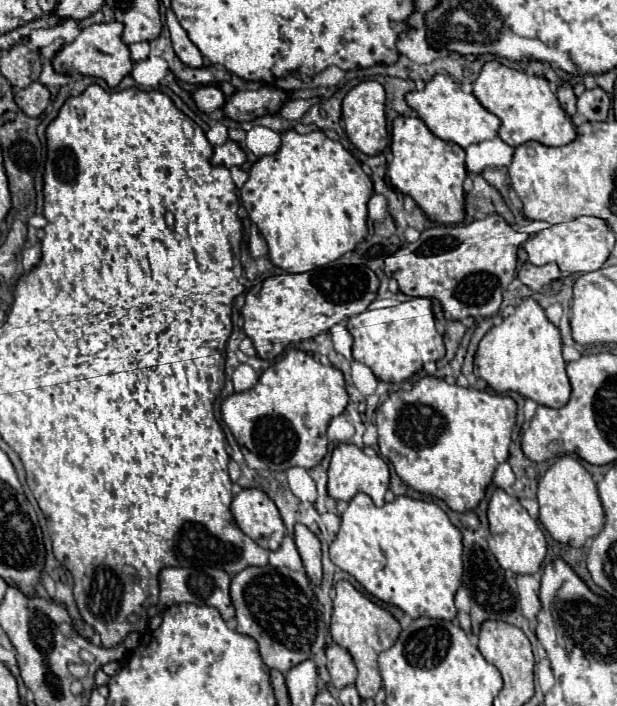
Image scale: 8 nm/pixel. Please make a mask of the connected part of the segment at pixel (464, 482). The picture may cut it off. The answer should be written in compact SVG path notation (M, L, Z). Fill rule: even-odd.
M424 376L412 390L392 392L376 410L380 456L390 460L408 488L440 498L454 512L468 512L484 498L494 470L508 458L516 402L510 396L460 388Z

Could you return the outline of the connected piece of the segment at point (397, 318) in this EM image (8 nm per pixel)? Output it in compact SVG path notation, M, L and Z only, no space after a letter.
M428 298L400 302L394 308L366 310L346 322L346 328L354 338L352 358L366 364L374 376L384 382L402 382L418 372L424 362L438 362L444 358L444 342L434 324L432 302Z

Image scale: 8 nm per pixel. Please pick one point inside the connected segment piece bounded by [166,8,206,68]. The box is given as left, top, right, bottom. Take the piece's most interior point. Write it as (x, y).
(187, 52)

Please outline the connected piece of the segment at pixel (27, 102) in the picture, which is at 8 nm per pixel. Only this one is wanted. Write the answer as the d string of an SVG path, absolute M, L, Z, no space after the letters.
M32 82L30 86L18 90L14 88L14 102L20 106L20 110L26 114L26 116L40 116L46 106L50 104L50 92L44 84L40 82Z

